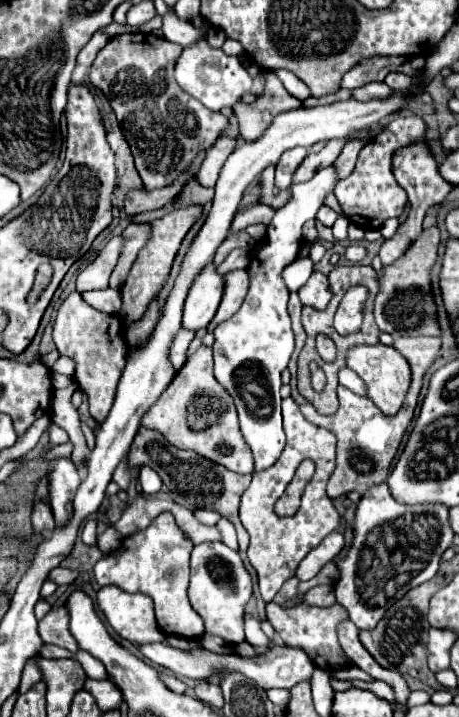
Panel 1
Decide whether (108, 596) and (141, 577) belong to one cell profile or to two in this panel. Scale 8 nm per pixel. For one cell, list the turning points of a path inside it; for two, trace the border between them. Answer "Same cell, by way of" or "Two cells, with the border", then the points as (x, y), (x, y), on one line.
Two cells, with the border (101, 587), (115, 586), (127, 593), (144, 593), (151, 597), (154, 603), (154, 614), (160, 630), (163, 630), (168, 635)

